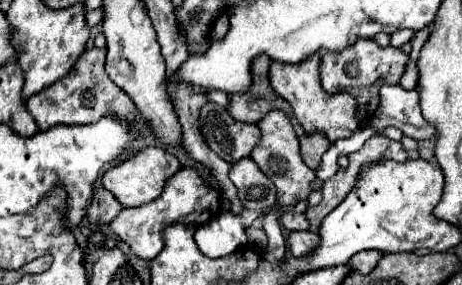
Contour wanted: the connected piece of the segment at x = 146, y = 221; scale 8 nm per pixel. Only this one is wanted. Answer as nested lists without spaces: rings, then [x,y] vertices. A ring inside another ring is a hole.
[[[181,167],[171,179],[165,181],[165,191],[151,203],[139,207],[125,207],[119,217],[111,223],[111,231],[117,233],[125,243],[129,243],[131,251],[143,259],[155,259],[163,251],[163,231],[167,225],[175,223],[195,223],[203,225],[219,215],[219,203],[211,201],[211,189],[205,185],[201,173],[193,167]]]

